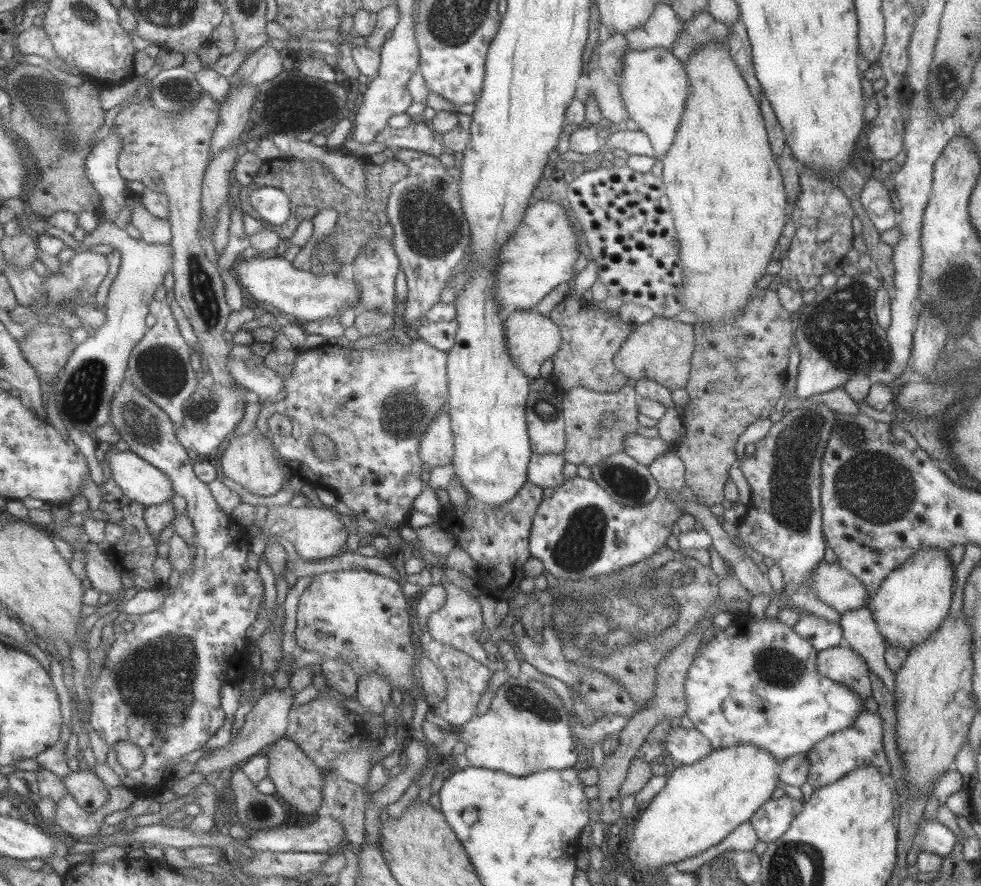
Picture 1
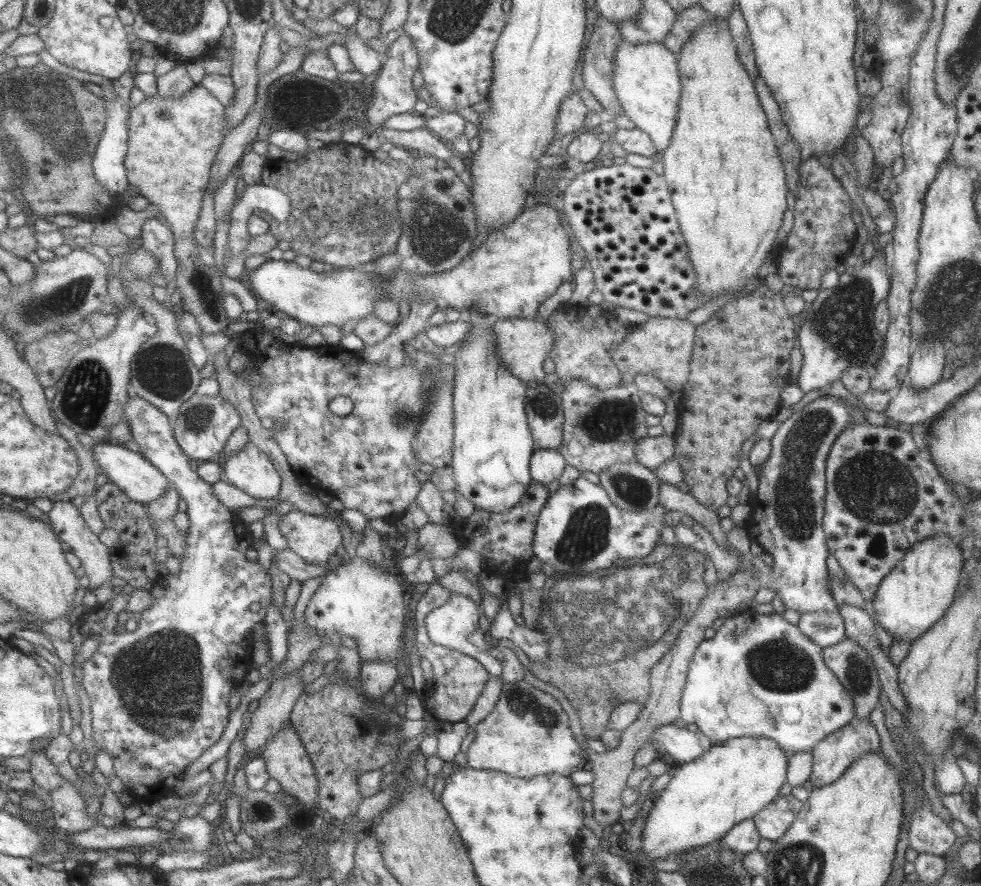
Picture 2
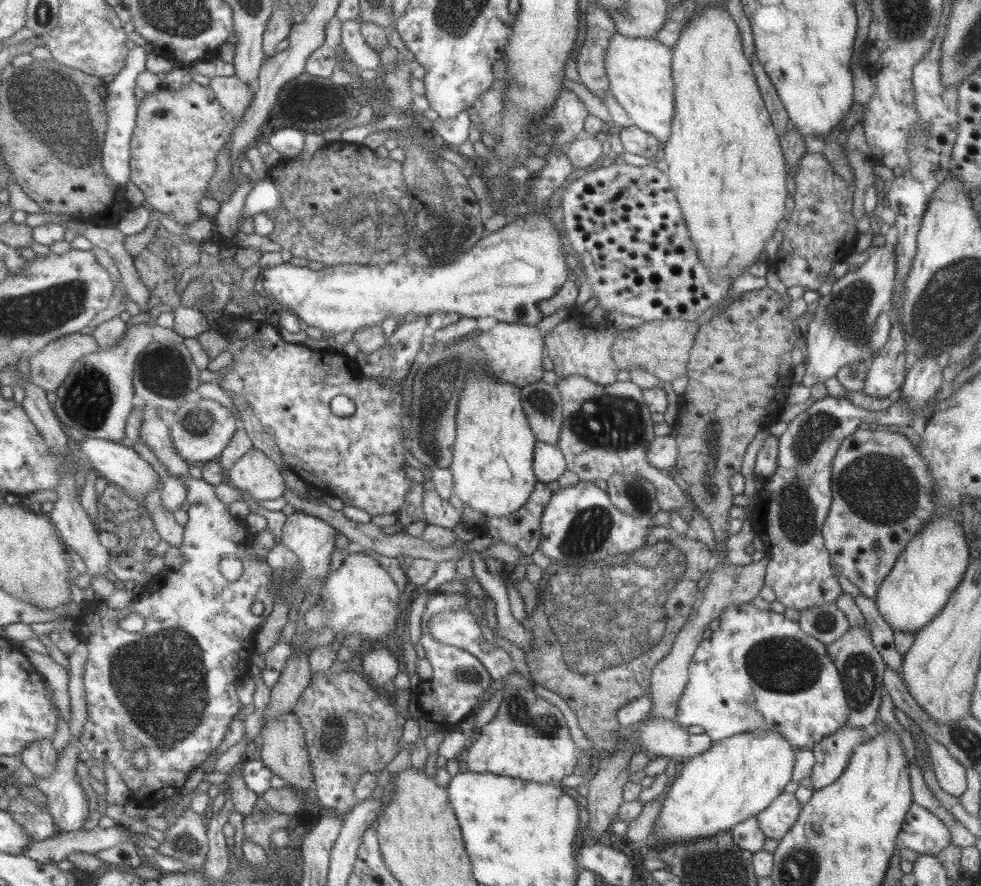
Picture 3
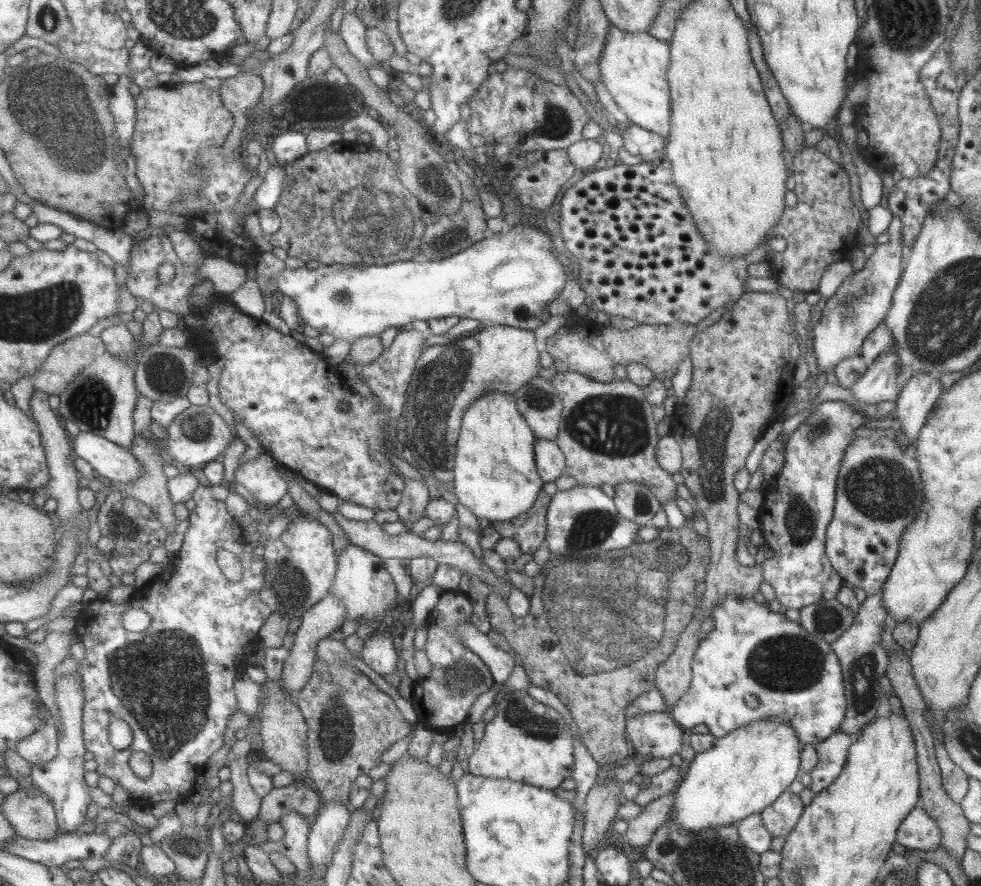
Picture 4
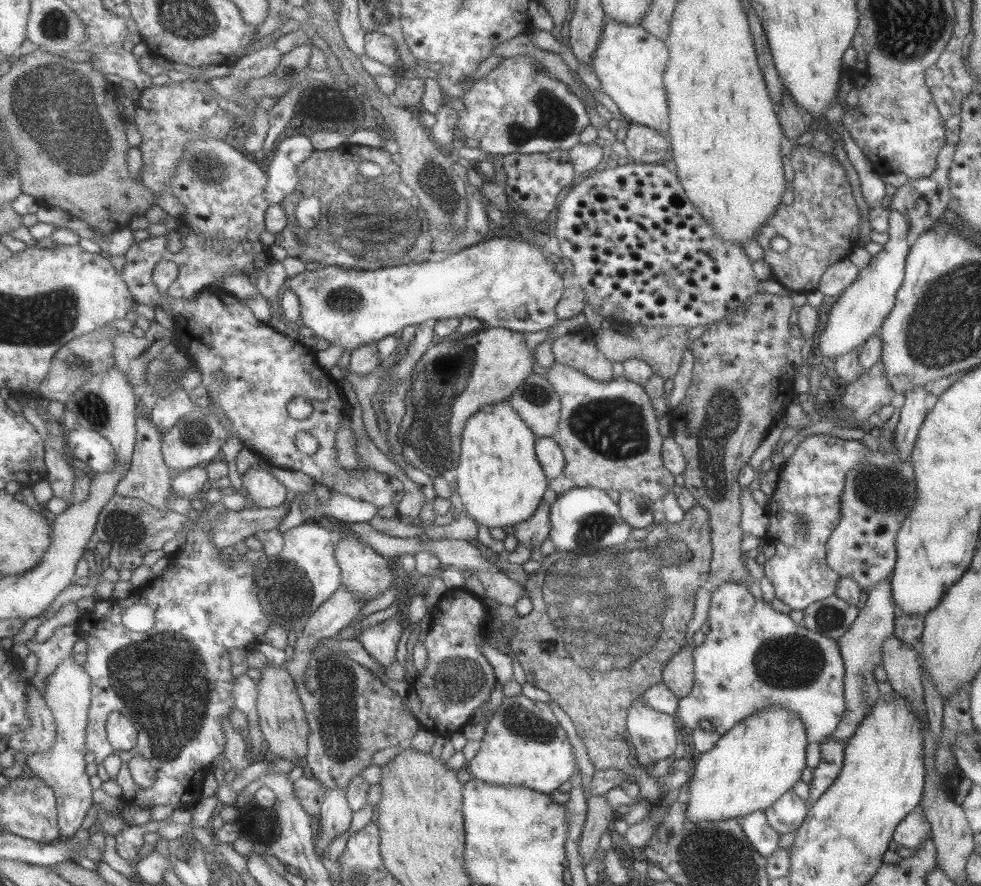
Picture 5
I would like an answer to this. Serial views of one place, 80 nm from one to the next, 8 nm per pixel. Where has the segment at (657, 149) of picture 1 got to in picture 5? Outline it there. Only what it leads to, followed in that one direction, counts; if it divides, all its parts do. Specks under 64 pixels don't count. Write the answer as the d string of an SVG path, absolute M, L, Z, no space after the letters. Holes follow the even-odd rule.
M606 18L600 41L590 62L601 91L616 104L626 123L637 124L666 135L668 108L662 74L668 61L668 48L641 25L629 26Z

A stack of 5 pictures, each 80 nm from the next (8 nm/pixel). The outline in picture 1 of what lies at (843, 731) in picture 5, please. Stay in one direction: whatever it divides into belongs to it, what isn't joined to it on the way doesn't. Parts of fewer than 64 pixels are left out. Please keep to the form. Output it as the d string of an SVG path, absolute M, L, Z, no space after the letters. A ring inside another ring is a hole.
M843 644L817 652L816 671L854 690L862 703L870 696L868 667L864 659Z

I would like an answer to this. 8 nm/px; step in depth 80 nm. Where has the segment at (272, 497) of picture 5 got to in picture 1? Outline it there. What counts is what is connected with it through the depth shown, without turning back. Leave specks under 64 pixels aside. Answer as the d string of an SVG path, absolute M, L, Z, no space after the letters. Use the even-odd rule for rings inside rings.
M257 430L249 434L234 434L225 444L220 462L225 476L259 496L277 494L286 485L291 467L285 468L280 463L272 440Z

